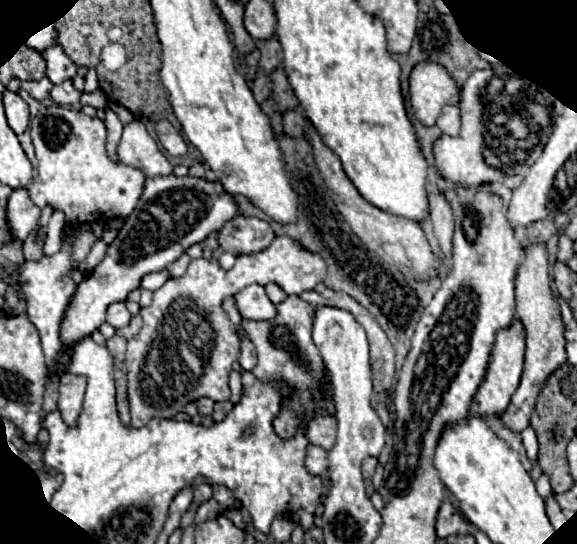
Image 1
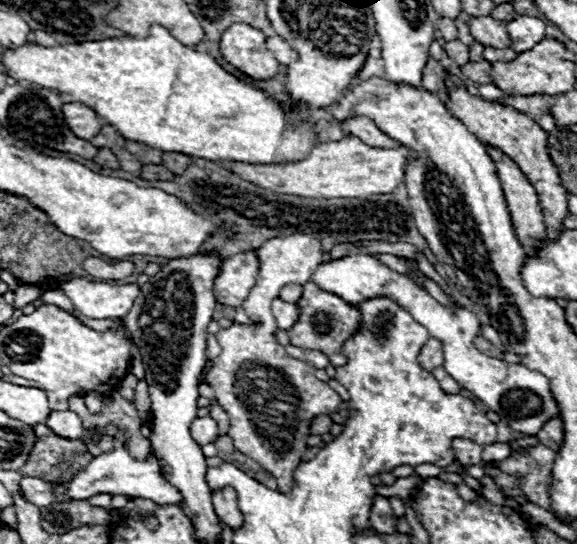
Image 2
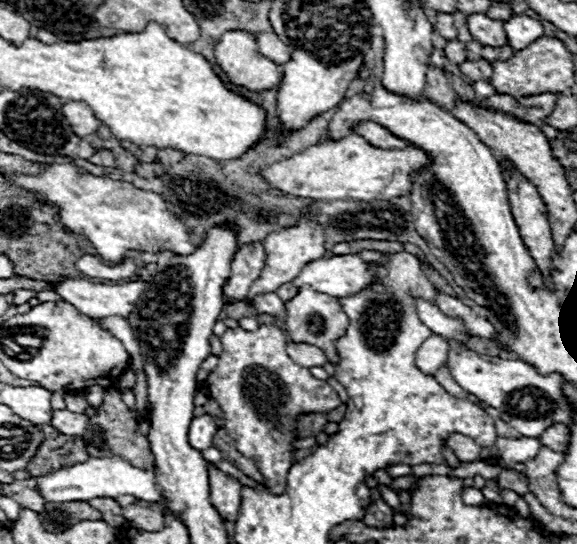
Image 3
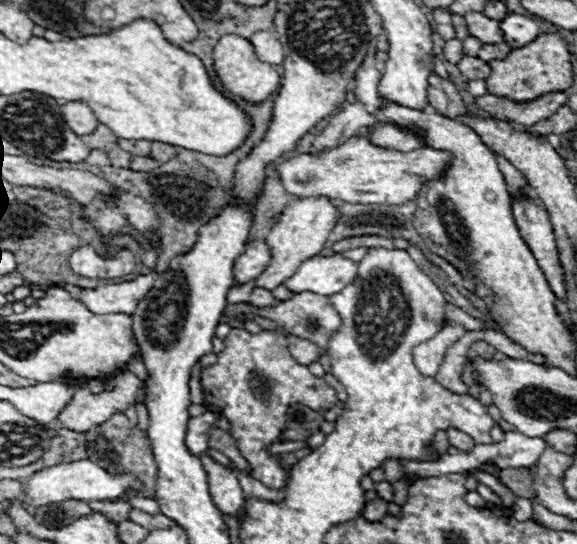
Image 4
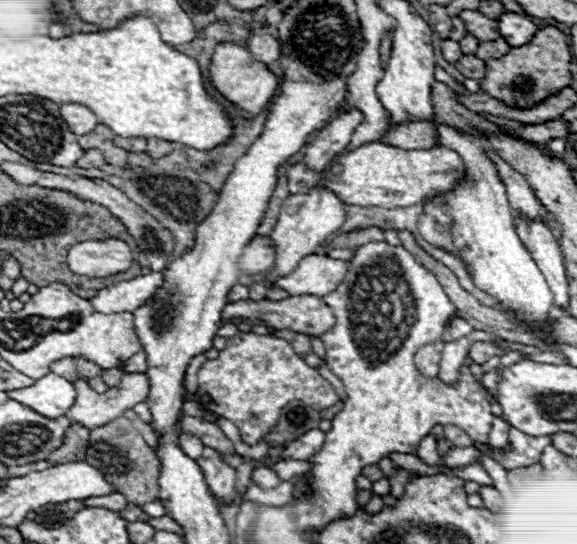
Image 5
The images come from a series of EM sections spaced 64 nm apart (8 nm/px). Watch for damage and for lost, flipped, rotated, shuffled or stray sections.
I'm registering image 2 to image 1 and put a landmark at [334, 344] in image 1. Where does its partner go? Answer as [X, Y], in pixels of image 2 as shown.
[372, 287]

